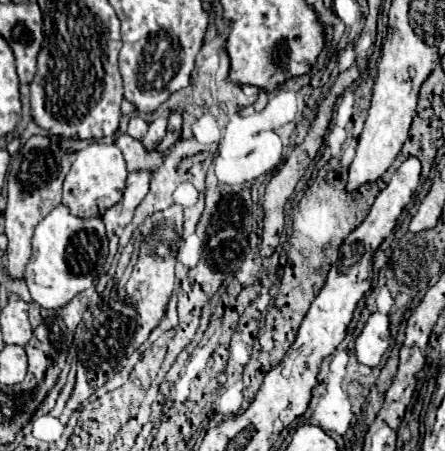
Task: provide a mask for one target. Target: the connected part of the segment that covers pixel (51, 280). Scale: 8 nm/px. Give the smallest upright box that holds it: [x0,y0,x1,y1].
[24,205,108,311]

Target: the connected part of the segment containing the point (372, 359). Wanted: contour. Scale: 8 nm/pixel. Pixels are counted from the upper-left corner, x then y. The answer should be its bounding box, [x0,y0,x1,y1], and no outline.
[356,313,390,367]

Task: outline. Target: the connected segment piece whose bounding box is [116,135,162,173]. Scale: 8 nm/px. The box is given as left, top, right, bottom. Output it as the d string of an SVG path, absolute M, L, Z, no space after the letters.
M120 135L116 139L116 145L120 147L124 159L126 159L126 165L128 165L128 171L150 171L152 163L156 163L156 169L162 165L162 155L158 151L148 151L140 141L136 139L130 139L130 135Z

